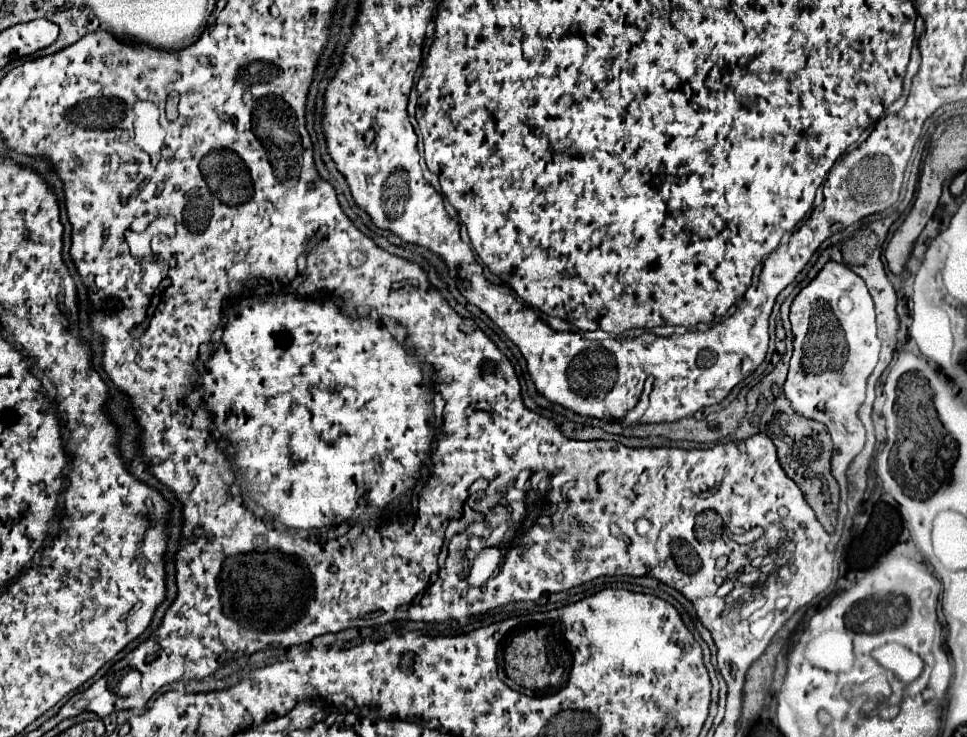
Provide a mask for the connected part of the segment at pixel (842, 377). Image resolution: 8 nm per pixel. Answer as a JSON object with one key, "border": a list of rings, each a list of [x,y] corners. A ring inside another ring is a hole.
{"border":[[[827,262],[795,296],[789,318],[795,350],[783,384],[785,398],[797,416],[813,418],[829,428],[833,438],[831,462],[835,472],[843,472],[845,476],[851,460],[865,444],[865,428],[857,418],[857,410],[865,400],[865,384],[881,350],[875,326],[875,304],[865,282],[855,272],[843,264]]]}

